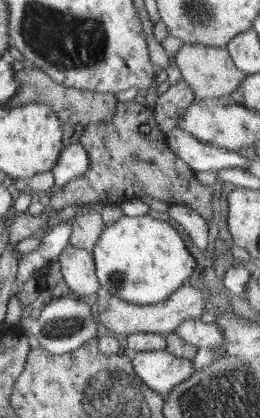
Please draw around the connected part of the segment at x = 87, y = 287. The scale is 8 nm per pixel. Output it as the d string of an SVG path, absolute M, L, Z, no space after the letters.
M68 245L58 257L63 285L67 292L84 298L103 294L95 272L93 253Z

